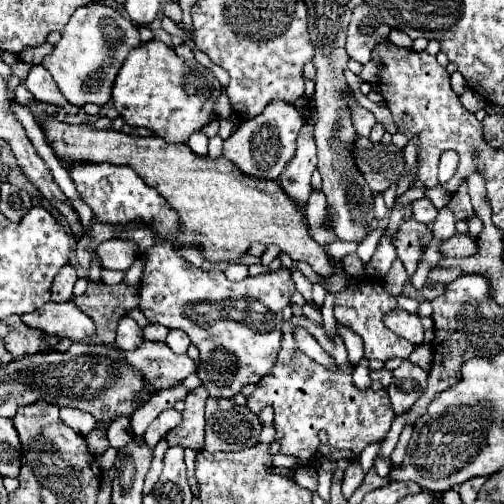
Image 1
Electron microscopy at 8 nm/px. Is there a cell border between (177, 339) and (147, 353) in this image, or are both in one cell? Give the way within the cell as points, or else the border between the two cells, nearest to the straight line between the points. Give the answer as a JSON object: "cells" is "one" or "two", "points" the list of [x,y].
{"cells":"two","points":[[166,341],[166,344],[170,346],[174,354],[187,354]]}

